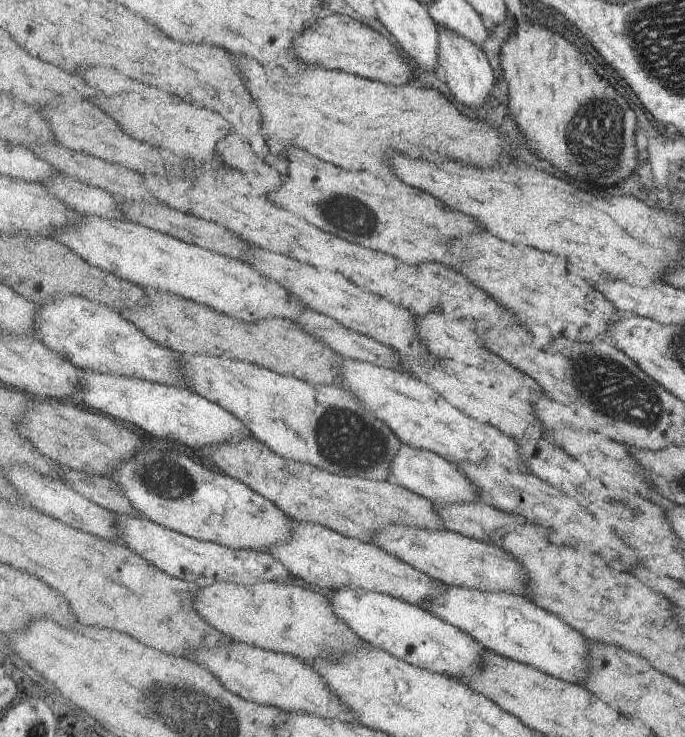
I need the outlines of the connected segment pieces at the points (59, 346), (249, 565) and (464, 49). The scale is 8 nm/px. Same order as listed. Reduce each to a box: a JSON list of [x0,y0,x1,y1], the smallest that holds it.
[[37,296,186,387],[118,514,290,587],[439,27,497,110]]

